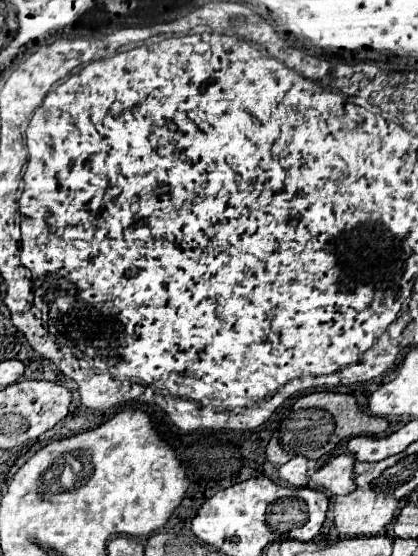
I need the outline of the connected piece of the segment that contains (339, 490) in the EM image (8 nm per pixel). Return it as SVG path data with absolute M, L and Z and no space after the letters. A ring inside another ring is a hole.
M347 453L331 459L323 467L319 467L309 479L315 487L329 491L331 495L347 495L355 489L353 483L353 463L355 459Z

